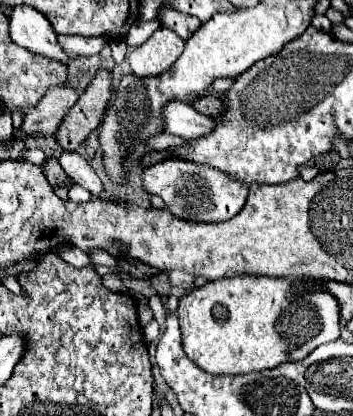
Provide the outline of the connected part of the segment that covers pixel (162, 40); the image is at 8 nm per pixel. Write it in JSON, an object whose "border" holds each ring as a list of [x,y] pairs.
{"border":[[[158,27],[152,37],[130,53],[130,67],[138,77],[168,71],[184,51],[184,41],[170,29]]]}

